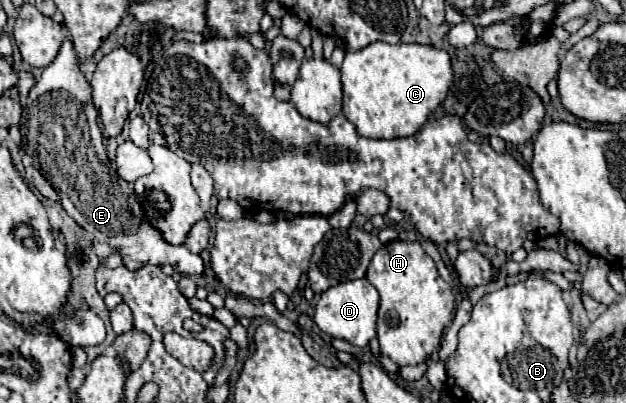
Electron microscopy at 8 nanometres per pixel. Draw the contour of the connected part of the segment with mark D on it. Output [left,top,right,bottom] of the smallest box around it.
[314,278,378,348]

